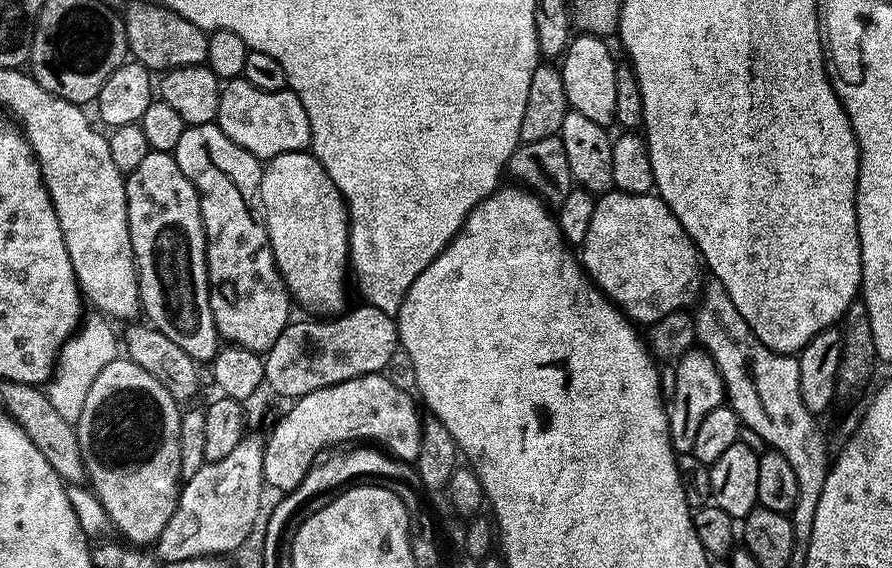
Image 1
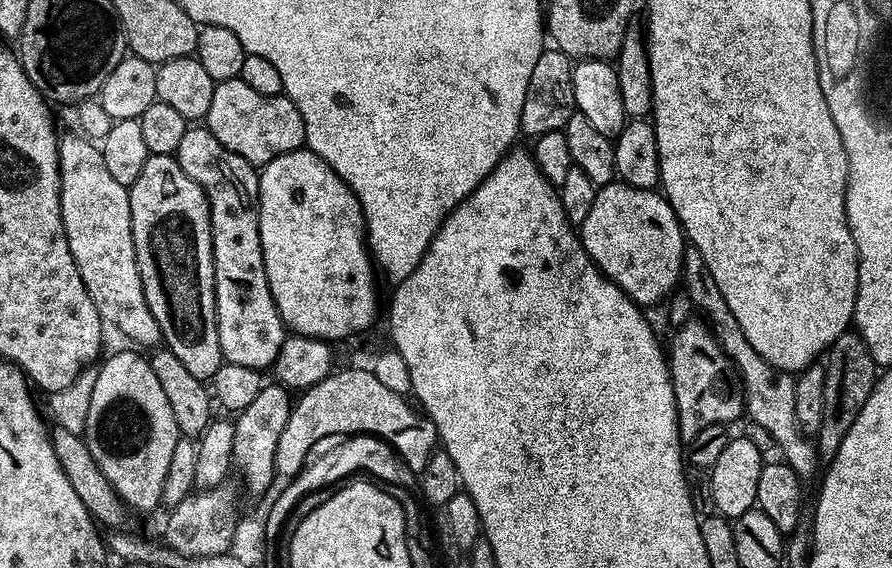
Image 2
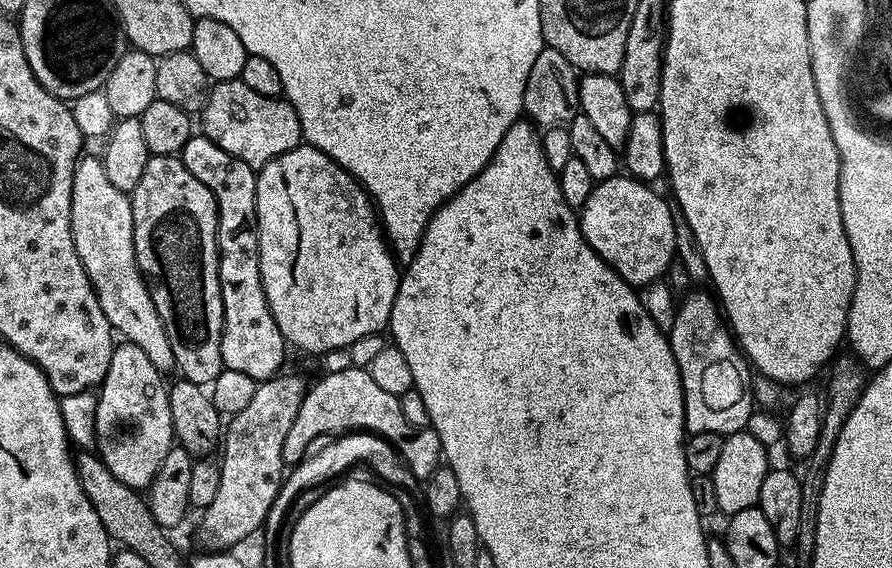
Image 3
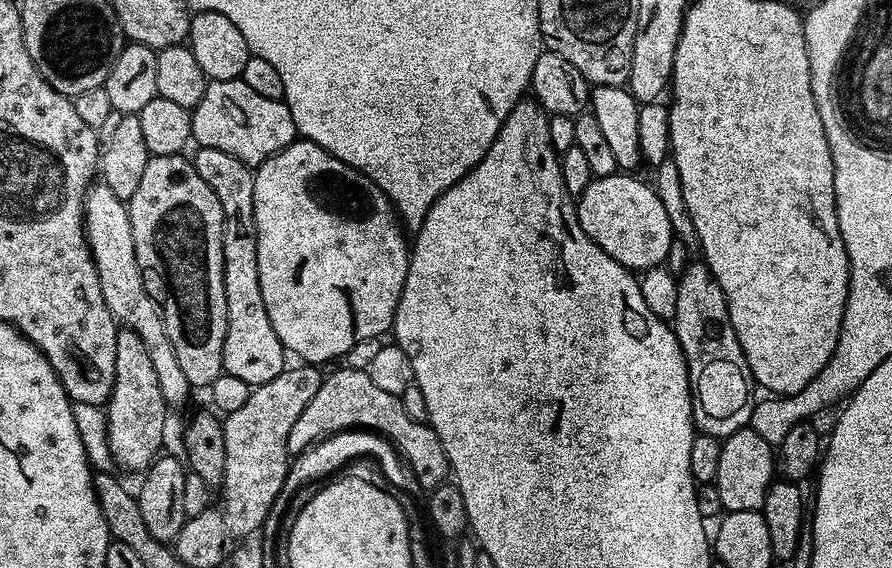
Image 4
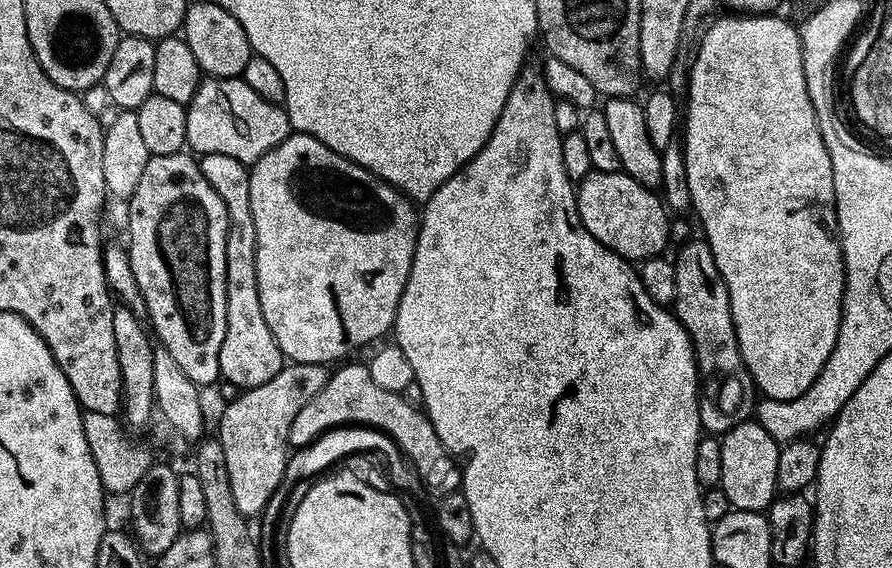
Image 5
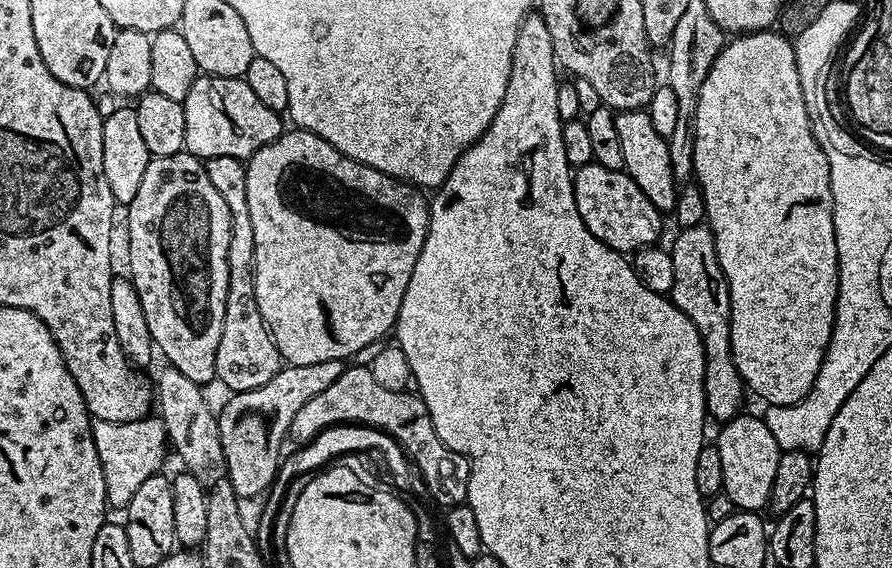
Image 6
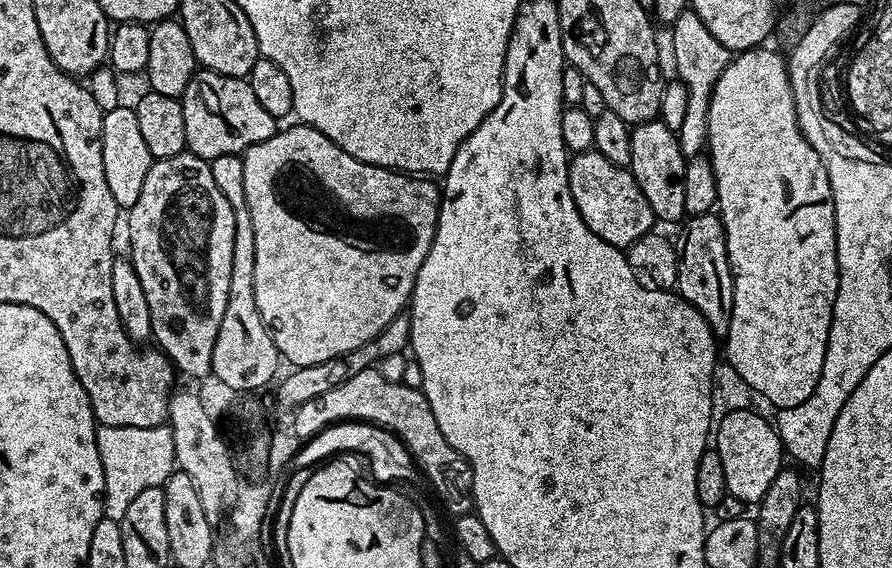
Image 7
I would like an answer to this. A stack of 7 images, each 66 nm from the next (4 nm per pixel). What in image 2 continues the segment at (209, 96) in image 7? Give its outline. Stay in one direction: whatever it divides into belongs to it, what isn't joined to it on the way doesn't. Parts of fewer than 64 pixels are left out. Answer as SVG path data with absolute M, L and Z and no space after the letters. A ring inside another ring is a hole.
M239 78L217 83L206 127L226 150L234 150L234 154L246 158L246 162L254 166L269 164L282 154L305 147L302 114L298 114L298 106L294 106L290 97L258 94L258 90L250 90L250 86Z

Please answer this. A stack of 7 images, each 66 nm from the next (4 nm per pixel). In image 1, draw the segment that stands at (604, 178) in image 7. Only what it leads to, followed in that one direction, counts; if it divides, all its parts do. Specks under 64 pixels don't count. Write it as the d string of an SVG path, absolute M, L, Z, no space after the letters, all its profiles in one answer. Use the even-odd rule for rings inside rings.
M625 192L603 193L594 206L594 218L590 218L590 230L582 245L582 263L596 287L628 317L640 326L657 324L666 314L679 312L697 303L702 292L702 261L696 245L689 239L686 230L665 209L664 201L655 194L626 194Z

